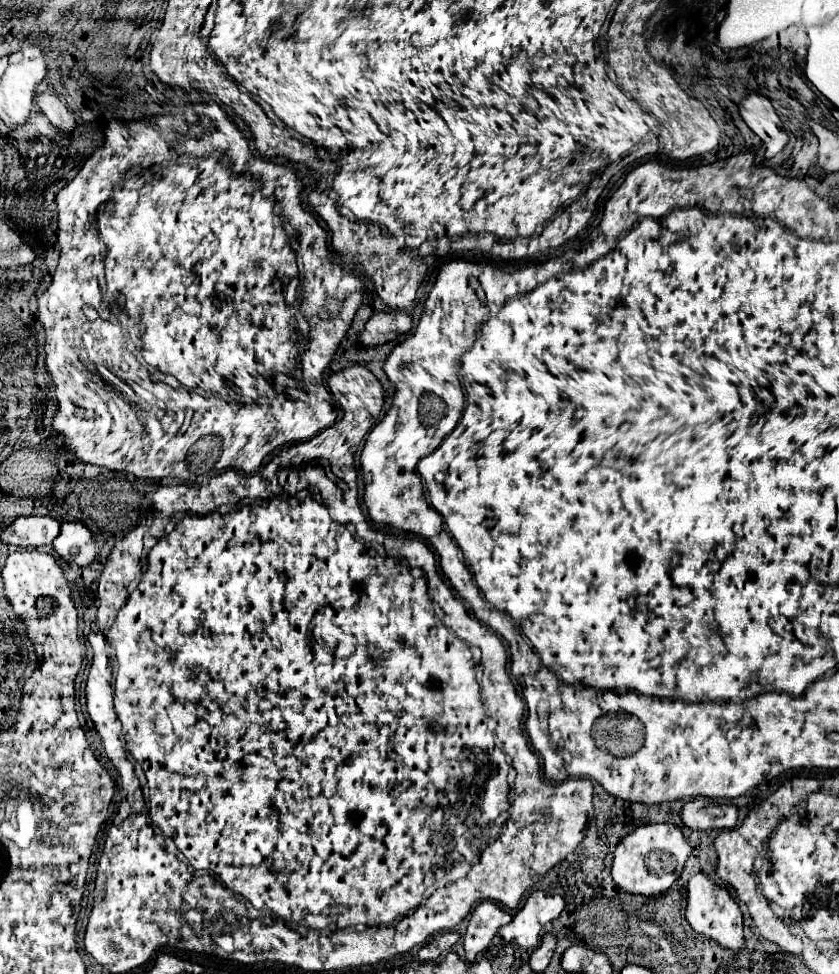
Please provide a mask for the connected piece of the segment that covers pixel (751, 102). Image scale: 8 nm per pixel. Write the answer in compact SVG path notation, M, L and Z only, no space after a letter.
M749 94L739 102L739 114L745 124L763 140L765 158L773 158L787 144L789 136L771 102L761 94Z

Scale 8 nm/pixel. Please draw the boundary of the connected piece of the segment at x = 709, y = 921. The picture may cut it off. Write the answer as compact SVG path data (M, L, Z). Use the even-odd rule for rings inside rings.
M699 872L695 874L687 884L687 912L685 912L691 928L703 936L709 936L711 940L719 942L725 948L731 948L735 952L743 946L743 916L737 906L737 902L731 898L729 890L721 884L715 884L707 874Z

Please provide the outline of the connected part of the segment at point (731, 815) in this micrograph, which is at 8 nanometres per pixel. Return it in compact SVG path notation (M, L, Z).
M697 798L683 806L681 818L691 830L729 830L737 826L739 814L733 804L721 804L709 798Z

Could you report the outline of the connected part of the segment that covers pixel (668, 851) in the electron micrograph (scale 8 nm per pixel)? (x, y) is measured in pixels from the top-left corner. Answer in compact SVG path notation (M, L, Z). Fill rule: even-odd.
M645 824L633 830L629 836L625 836L617 848L613 858L613 880L631 894L643 894L643 896L655 896L671 888L671 884L677 880L677 876L683 870L685 860L691 854L691 846L685 840L683 832L675 824Z

